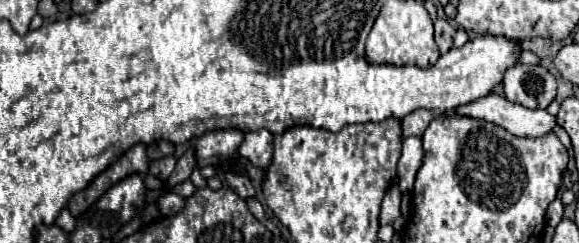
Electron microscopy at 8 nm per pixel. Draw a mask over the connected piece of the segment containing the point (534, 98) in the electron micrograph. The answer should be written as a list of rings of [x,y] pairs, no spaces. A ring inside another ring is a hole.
[[[518,63],[512,69],[508,69],[506,75],[504,75],[504,93],[506,93],[508,101],[520,103],[528,109],[546,109],[556,97],[556,79],[542,65],[522,65],[522,63]]]

